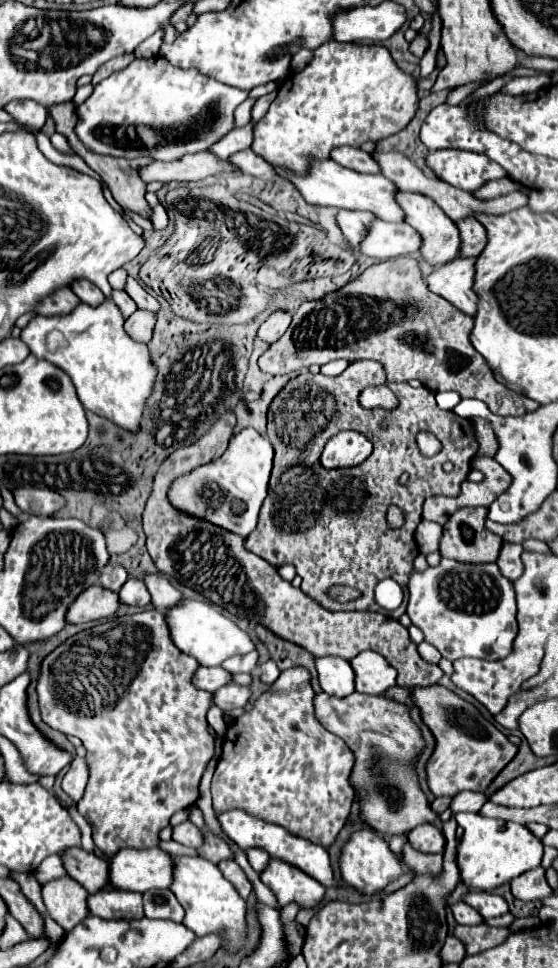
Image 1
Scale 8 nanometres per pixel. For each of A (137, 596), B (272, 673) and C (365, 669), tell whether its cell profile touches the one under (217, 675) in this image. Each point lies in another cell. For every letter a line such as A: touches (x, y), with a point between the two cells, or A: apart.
A: apart
B: apart
C: apart

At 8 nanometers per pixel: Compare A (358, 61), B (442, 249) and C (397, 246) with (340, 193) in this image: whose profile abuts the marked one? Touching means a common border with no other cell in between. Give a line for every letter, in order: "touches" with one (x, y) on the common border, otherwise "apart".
A: touches (306, 169)
B: touches (399, 206)
C: touches (389, 221)

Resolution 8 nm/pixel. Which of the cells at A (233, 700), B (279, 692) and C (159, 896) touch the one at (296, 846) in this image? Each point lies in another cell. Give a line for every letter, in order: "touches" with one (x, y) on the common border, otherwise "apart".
A: apart
B: touches (274, 823)
C: apart

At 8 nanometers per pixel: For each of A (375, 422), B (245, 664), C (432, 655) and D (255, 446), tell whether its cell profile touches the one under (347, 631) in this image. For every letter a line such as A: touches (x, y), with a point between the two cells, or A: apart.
A: touches (345, 610)
B: apart
C: touches (423, 659)
D: touches (198, 517)

